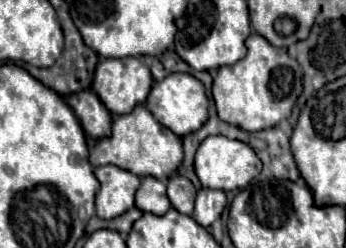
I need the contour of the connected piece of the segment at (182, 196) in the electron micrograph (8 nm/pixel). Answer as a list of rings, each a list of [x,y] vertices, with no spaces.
[[[181,175],[169,177],[167,179],[167,195],[169,195],[171,207],[175,207],[177,211],[181,211],[185,215],[193,213],[197,189],[193,187],[193,183],[187,177],[181,177]]]

